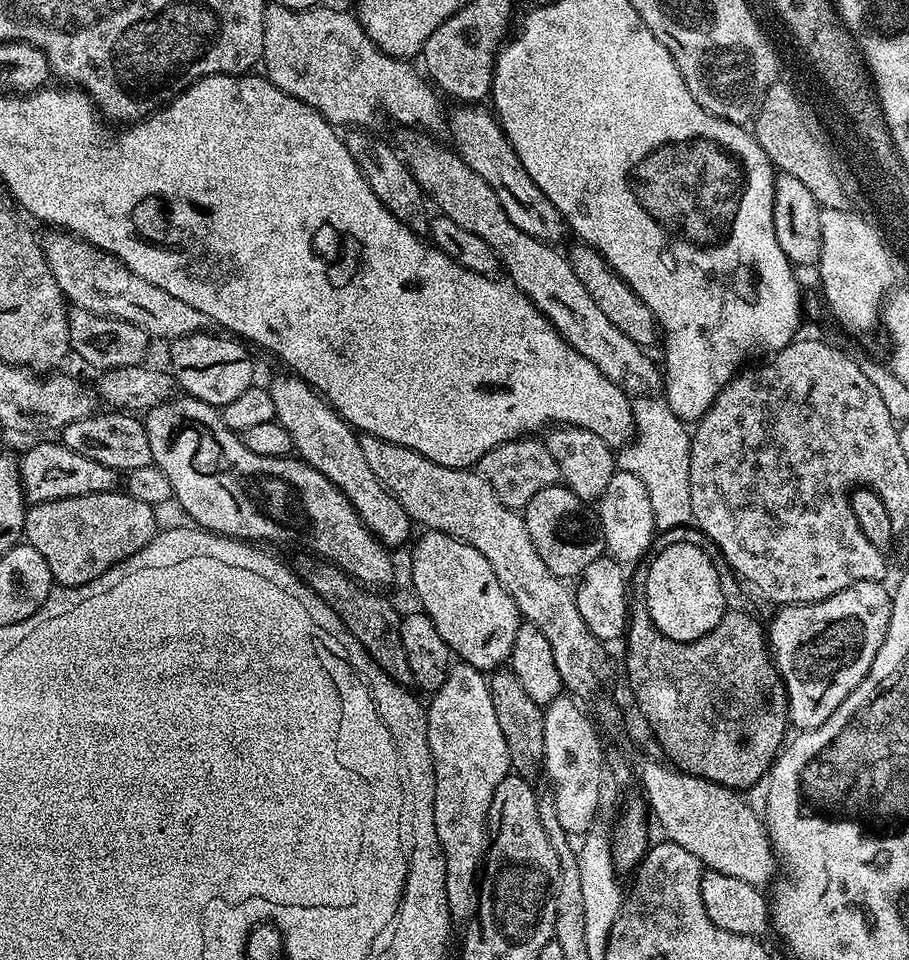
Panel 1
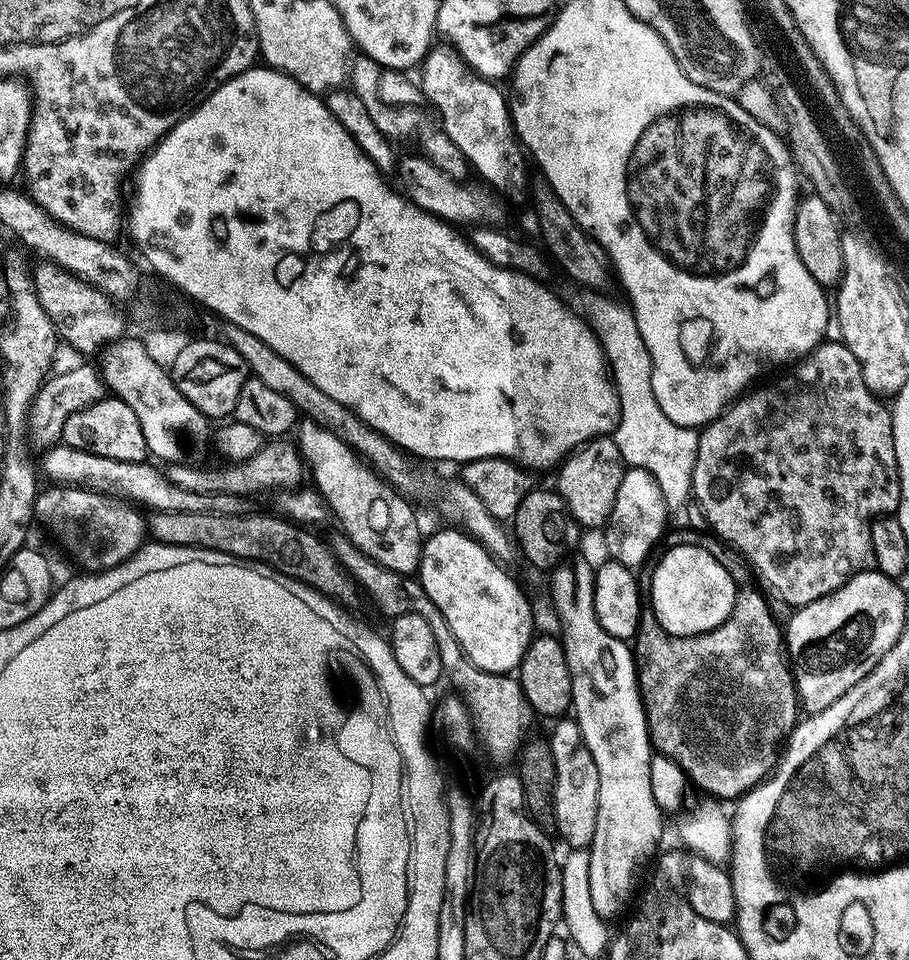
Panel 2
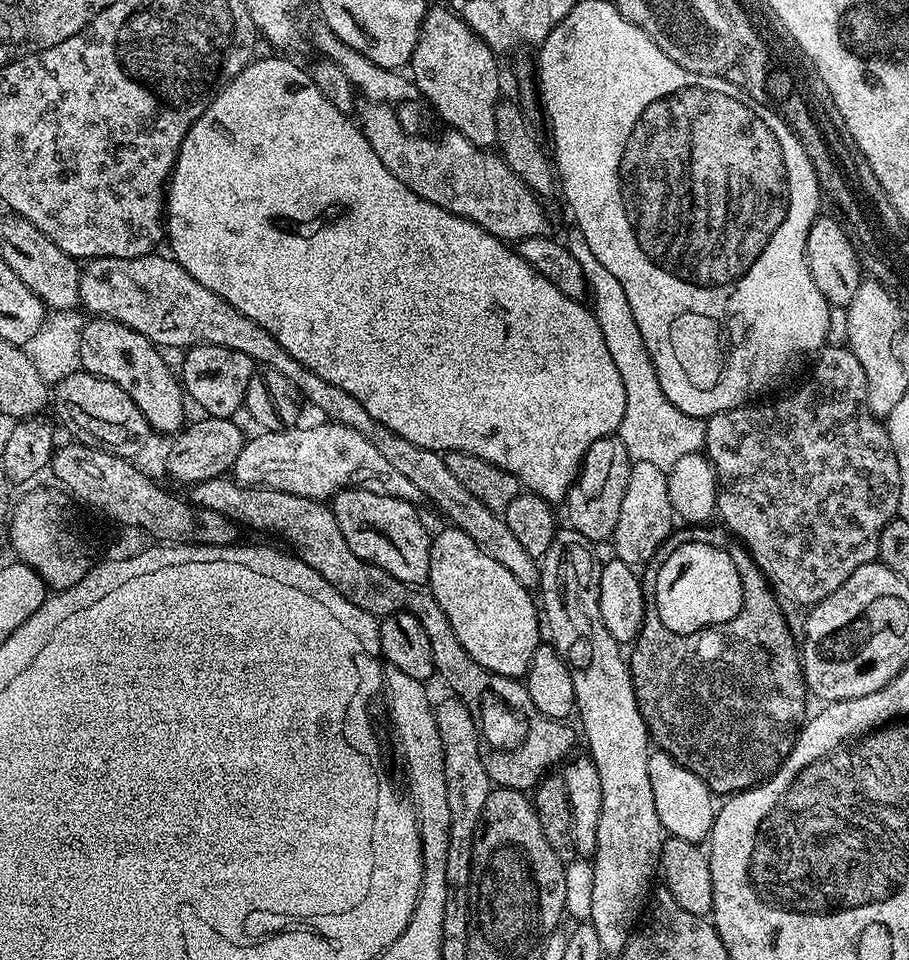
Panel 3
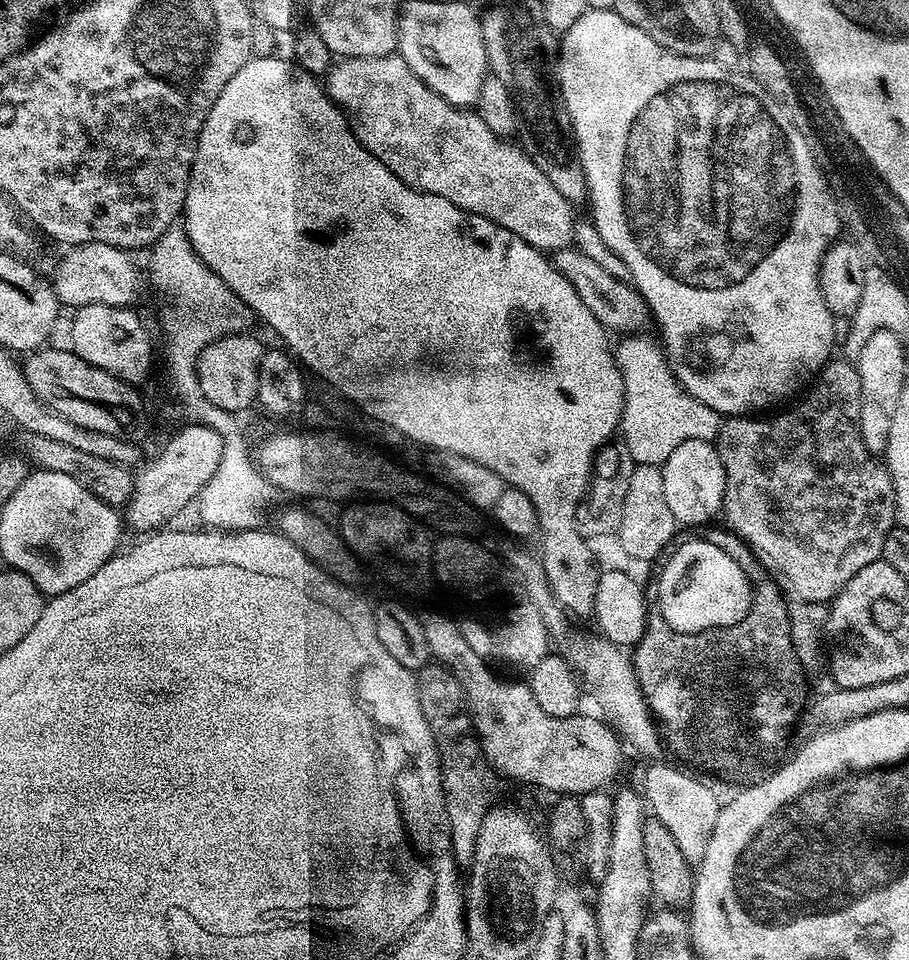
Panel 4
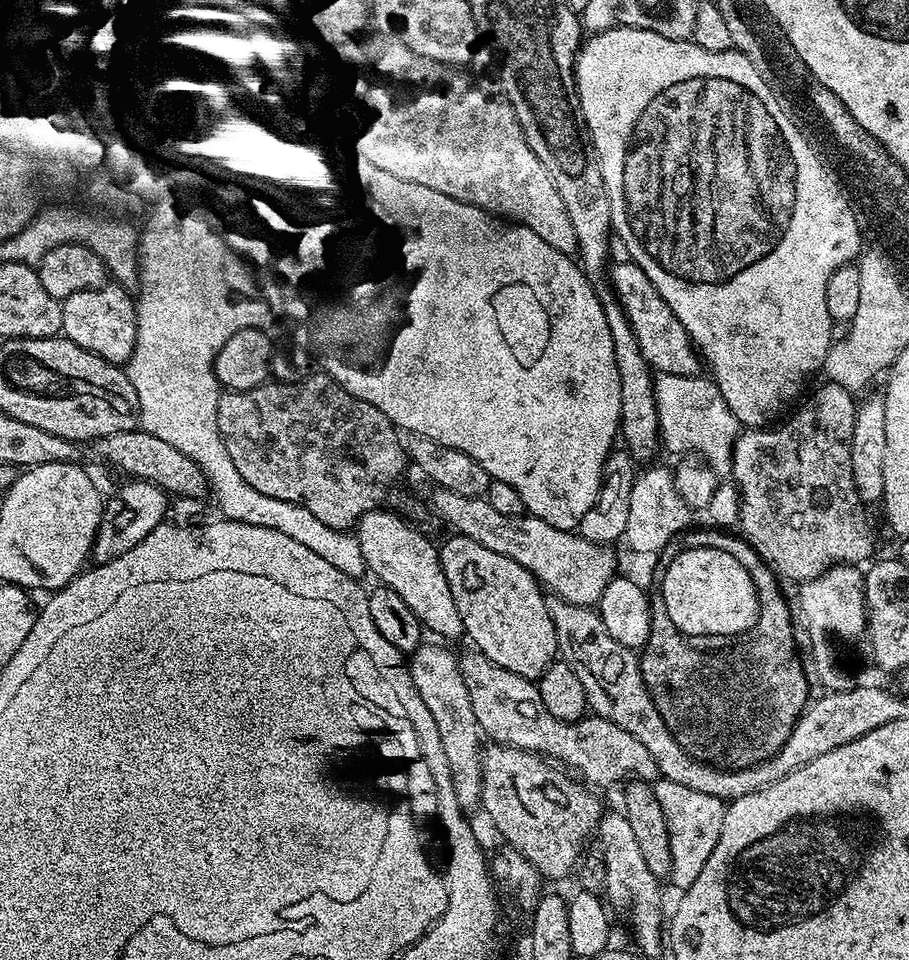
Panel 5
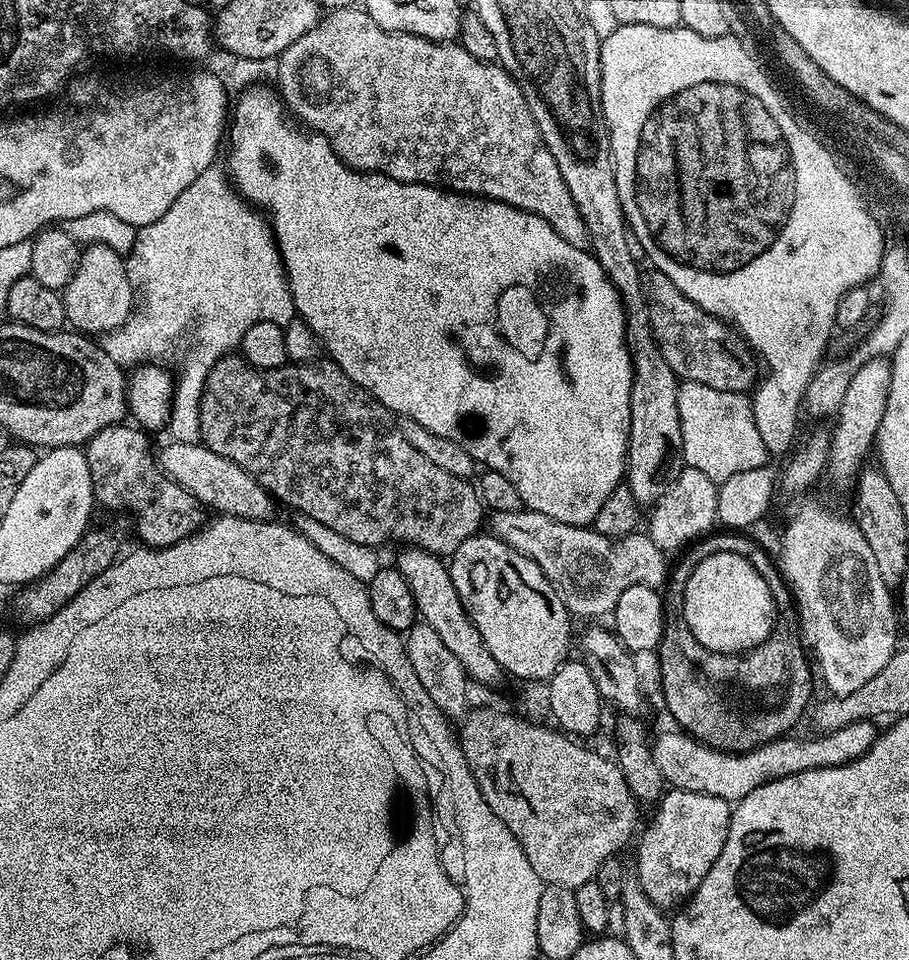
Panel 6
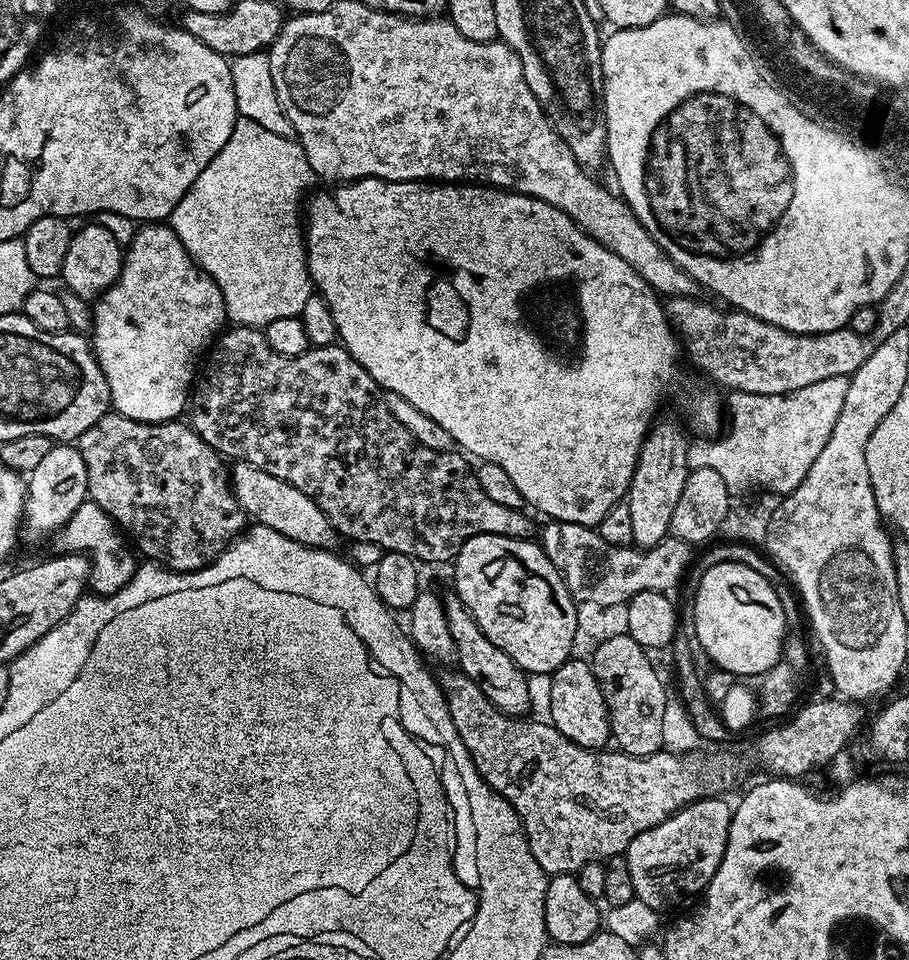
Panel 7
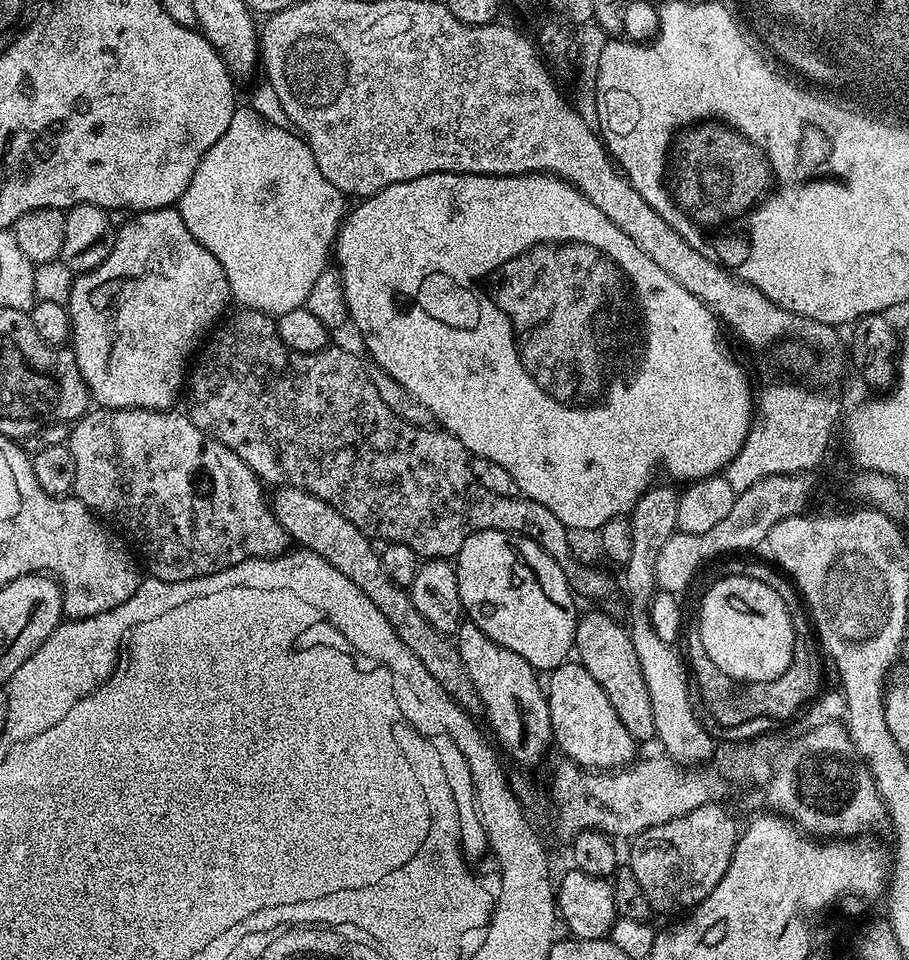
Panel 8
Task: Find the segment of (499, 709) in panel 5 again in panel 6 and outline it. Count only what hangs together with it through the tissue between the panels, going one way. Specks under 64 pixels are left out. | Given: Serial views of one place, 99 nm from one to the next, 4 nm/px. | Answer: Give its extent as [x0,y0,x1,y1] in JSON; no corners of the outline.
[651,720,878,804]

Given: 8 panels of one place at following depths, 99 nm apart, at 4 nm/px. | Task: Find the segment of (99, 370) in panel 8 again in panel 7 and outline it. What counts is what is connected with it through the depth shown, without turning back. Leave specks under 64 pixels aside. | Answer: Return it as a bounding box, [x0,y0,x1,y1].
[90,222,228,424]

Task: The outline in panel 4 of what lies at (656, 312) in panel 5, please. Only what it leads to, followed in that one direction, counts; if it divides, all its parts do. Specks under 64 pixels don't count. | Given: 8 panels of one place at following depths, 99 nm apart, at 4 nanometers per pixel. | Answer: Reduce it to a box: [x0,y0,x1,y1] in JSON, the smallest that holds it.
[551,248,650,334]

